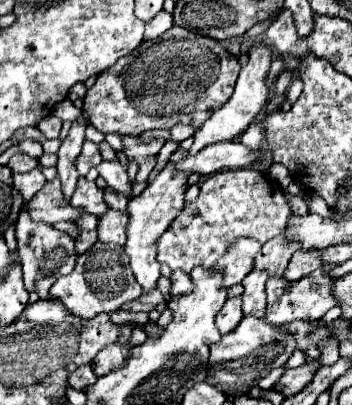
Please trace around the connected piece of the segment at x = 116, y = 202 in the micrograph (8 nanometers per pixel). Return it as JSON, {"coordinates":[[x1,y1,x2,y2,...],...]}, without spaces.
{"coordinates":[[106,188,104,190,104,200,108,204,108,208,112,210,120,210,120,212,126,212,126,204,128,204,128,196,126,194,120,194,120,192,114,192,112,188]]}

